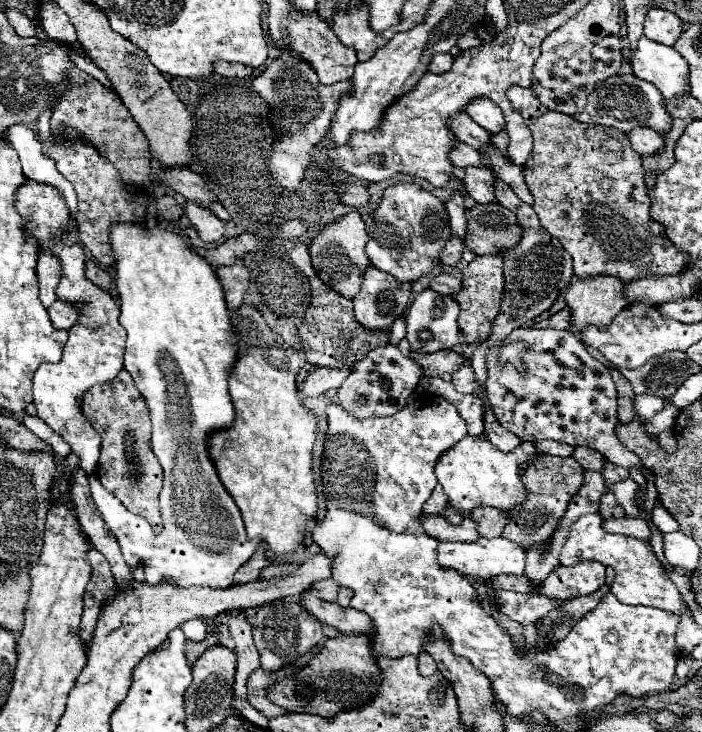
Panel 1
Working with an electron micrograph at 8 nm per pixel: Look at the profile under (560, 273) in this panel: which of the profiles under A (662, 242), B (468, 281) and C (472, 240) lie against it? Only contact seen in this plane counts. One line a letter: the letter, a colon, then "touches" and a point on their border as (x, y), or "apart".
A: touches (555, 238)
B: touches (501, 301)
C: touches (517, 224)

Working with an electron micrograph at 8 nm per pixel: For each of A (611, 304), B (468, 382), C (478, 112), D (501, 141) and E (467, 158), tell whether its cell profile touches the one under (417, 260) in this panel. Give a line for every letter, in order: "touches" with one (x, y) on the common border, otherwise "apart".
A: apart
B: apart
C: apart
D: apart
E: apart

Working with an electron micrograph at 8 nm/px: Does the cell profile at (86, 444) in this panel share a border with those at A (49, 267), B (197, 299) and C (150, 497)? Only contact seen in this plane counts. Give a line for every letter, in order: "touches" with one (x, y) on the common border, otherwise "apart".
A: touches (61, 270)
B: touches (124, 333)
C: touches (89, 420)

